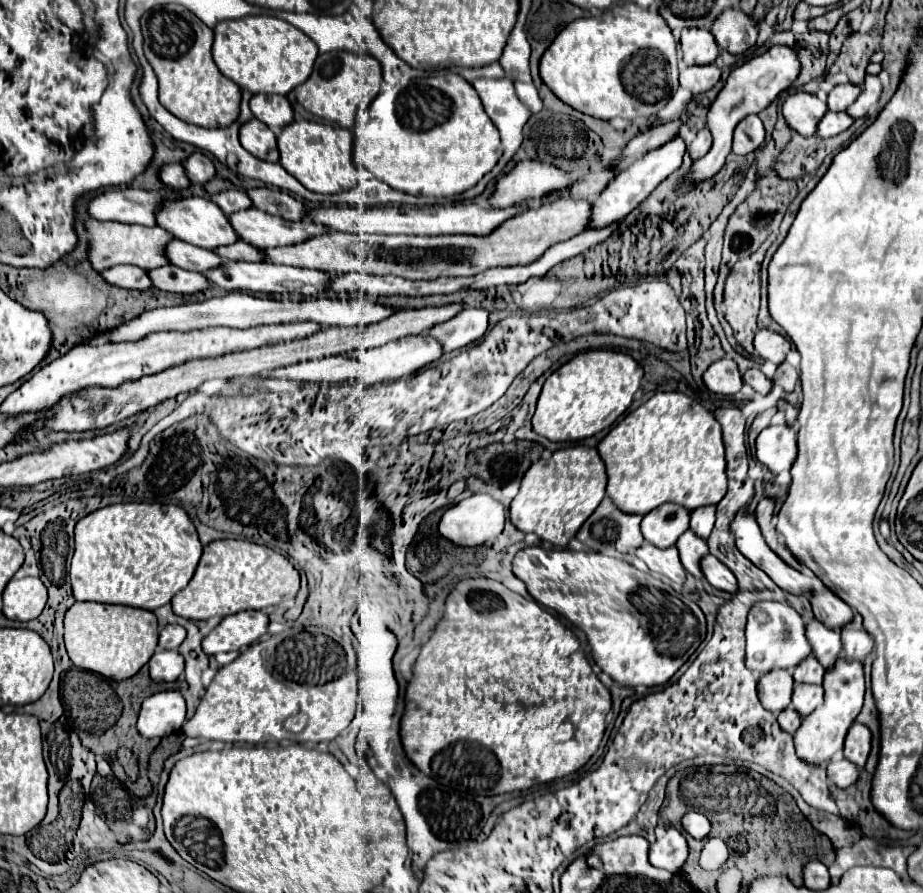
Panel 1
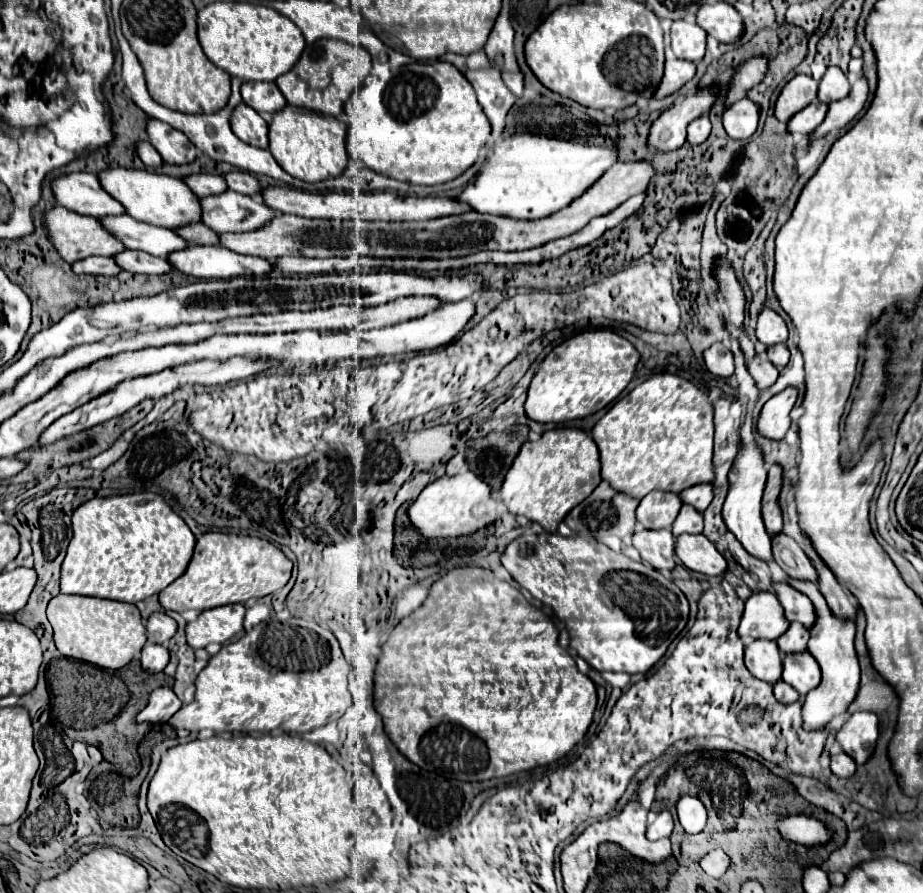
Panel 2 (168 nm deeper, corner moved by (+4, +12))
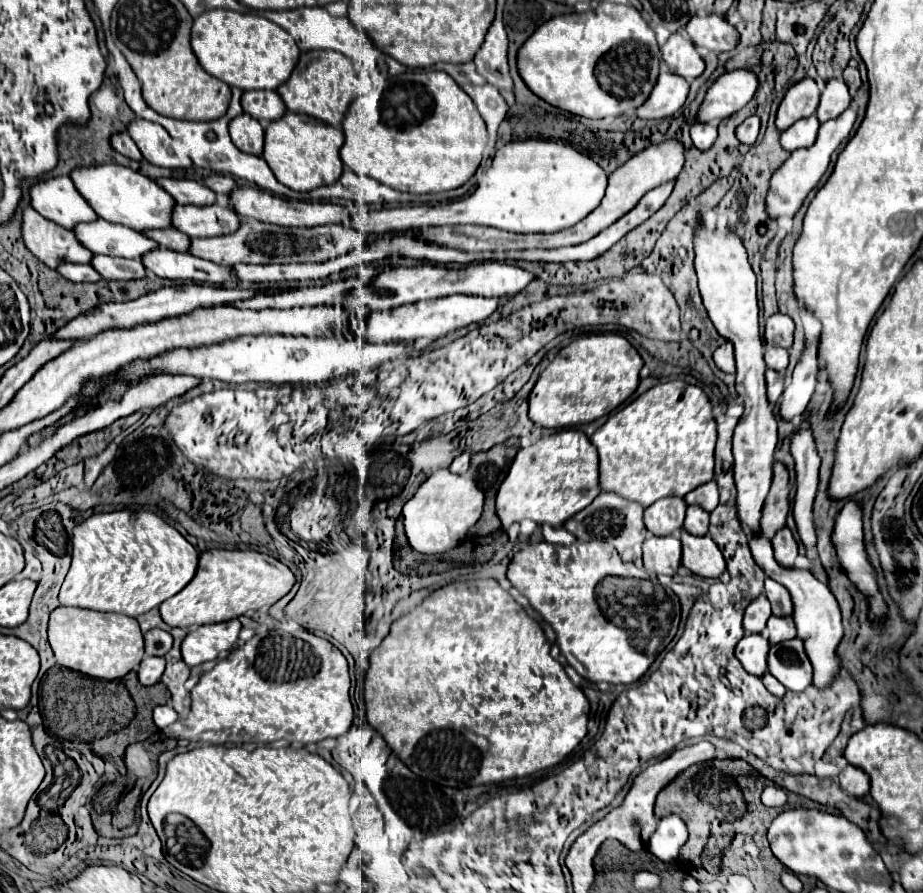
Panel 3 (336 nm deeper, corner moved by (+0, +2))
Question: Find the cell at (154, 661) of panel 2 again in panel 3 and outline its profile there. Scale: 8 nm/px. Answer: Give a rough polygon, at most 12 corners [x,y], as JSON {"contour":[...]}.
{"contour":[[145,657],[137,671],[141,685],[155,685],[165,671],[163,657]]}

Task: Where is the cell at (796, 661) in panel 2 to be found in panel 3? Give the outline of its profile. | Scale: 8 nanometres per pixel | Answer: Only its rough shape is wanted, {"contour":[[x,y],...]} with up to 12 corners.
{"contour":[[799,637],[771,645],[767,665],[801,693],[813,669]]}

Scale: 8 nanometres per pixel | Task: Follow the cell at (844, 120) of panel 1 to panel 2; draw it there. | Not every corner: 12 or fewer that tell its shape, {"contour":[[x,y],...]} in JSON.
{"contour":[[813,101],[789,119],[787,131],[809,135],[827,105]]}

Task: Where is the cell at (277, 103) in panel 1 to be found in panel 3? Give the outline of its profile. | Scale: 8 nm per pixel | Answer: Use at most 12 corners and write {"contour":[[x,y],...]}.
{"contour":[[245,91],[243,111],[257,121],[287,113],[277,91]]}

